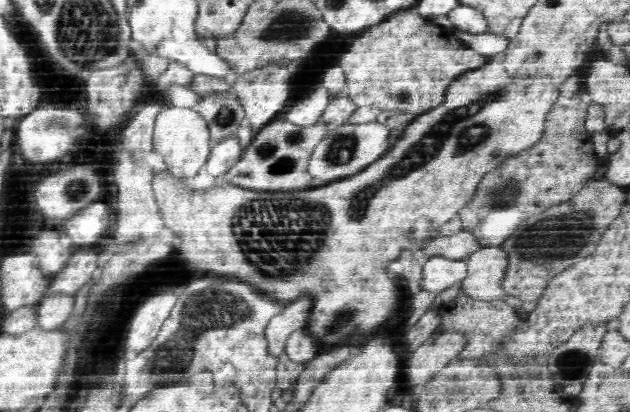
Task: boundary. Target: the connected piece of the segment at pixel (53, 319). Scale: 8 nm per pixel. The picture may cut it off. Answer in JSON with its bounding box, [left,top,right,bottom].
[36,295,74,331]

